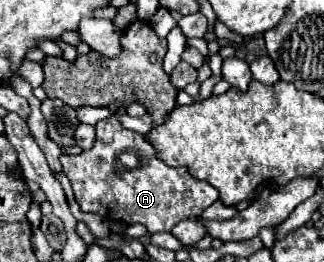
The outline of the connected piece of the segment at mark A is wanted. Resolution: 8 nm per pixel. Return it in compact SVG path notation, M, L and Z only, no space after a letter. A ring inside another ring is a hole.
M117 116L95 126L97 138L93 148L81 154L62 154L59 161L71 184L81 212L93 212L109 222L143 224L149 234L171 232L171 228L185 220L197 218L217 198L217 188L193 178L185 168L171 168L157 158L155 148L147 140L119 124ZM123 152L137 152L143 160L137 168L125 168L119 162Z

